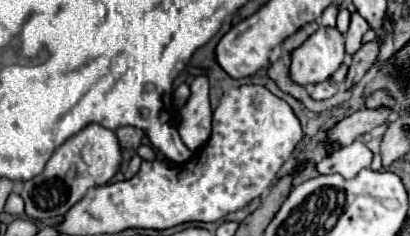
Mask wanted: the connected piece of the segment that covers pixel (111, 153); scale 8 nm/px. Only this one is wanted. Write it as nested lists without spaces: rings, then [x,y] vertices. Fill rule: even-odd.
[[[89,124],[85,130],[71,136],[53,152],[51,160],[47,162],[47,168],[39,176],[23,182],[21,198],[25,202],[25,214],[33,220],[61,218],[75,202],[79,202],[85,196],[89,188],[107,184],[115,176],[119,162],[121,148],[115,132],[99,124]]]

